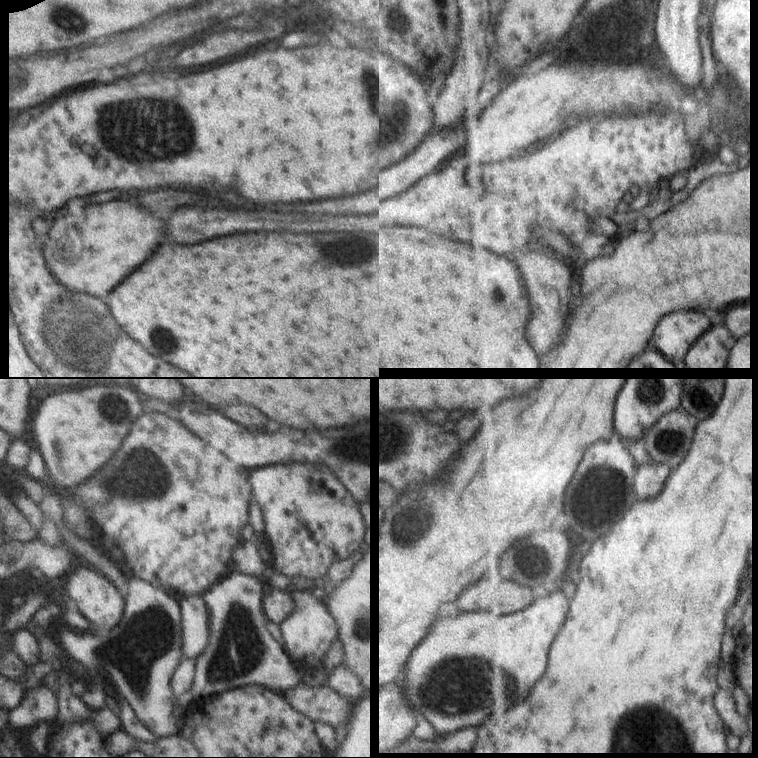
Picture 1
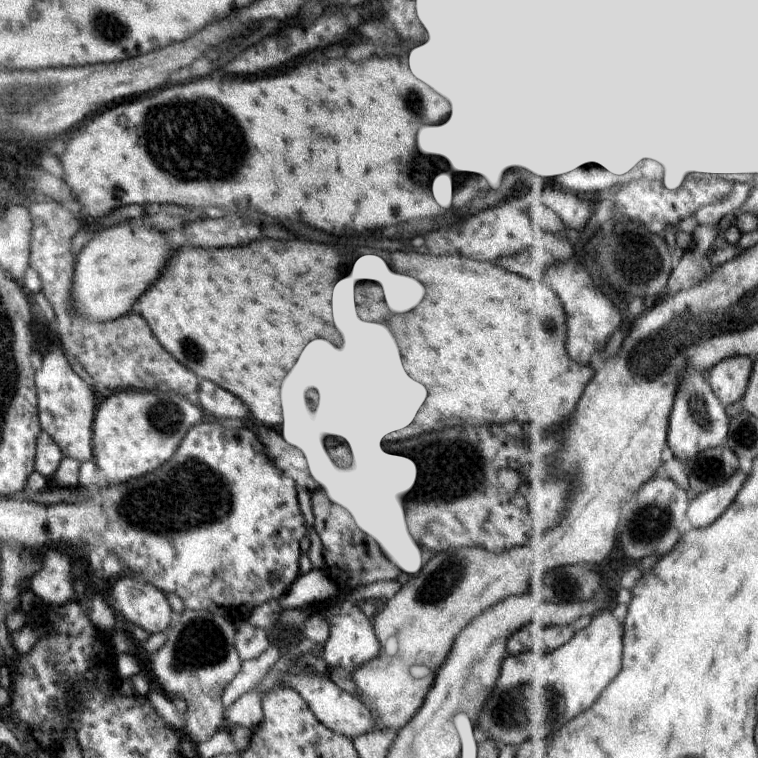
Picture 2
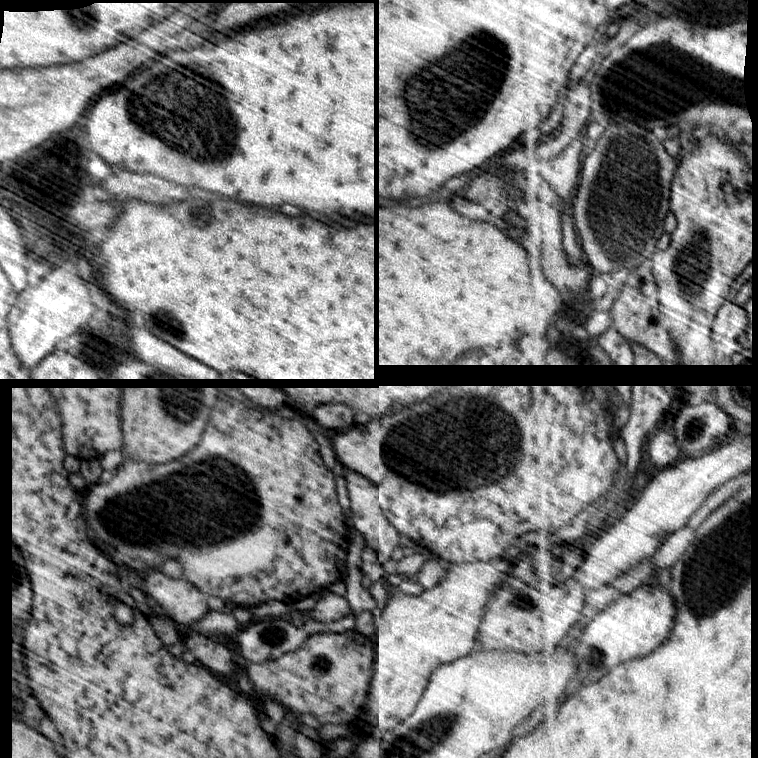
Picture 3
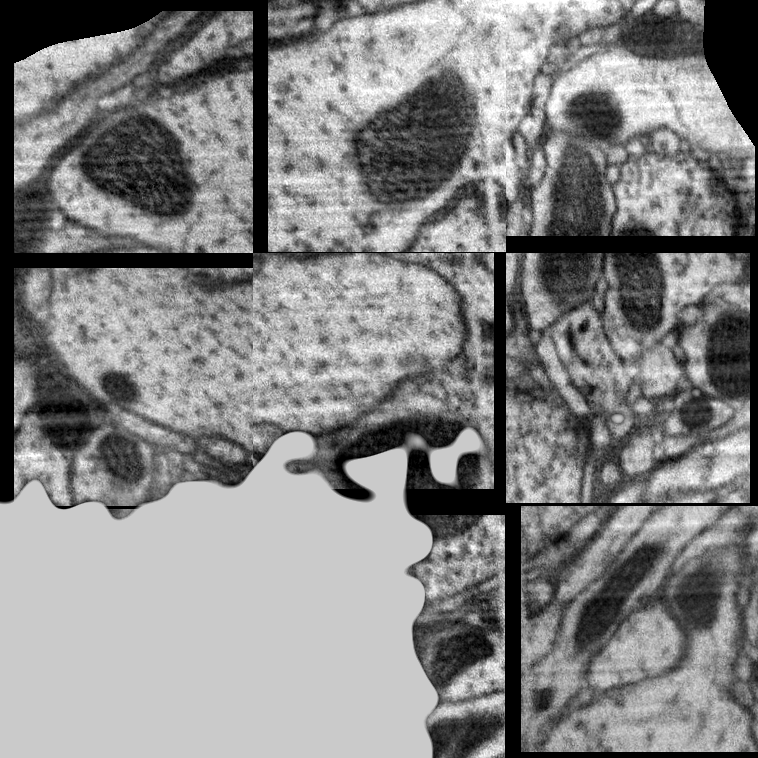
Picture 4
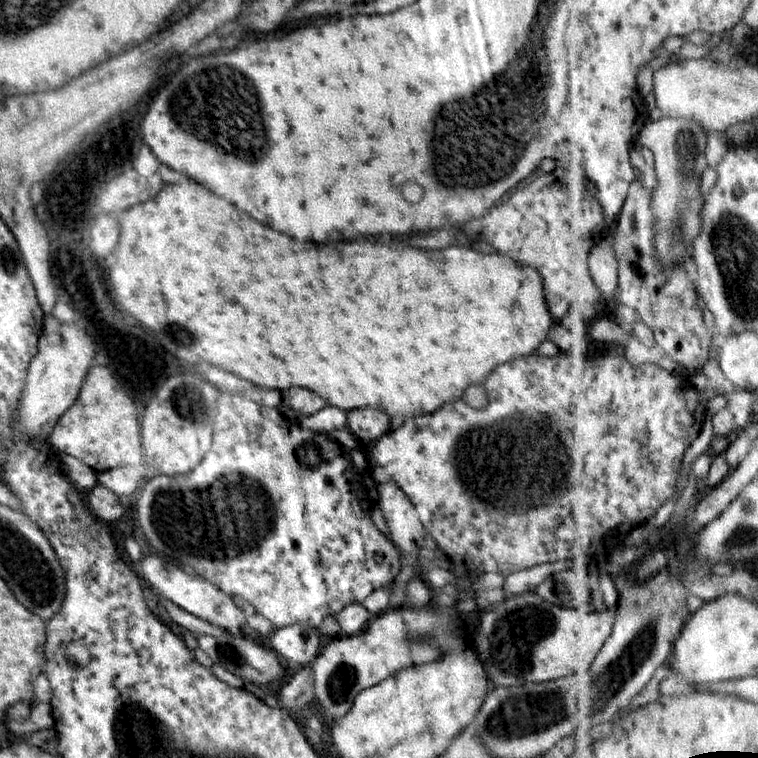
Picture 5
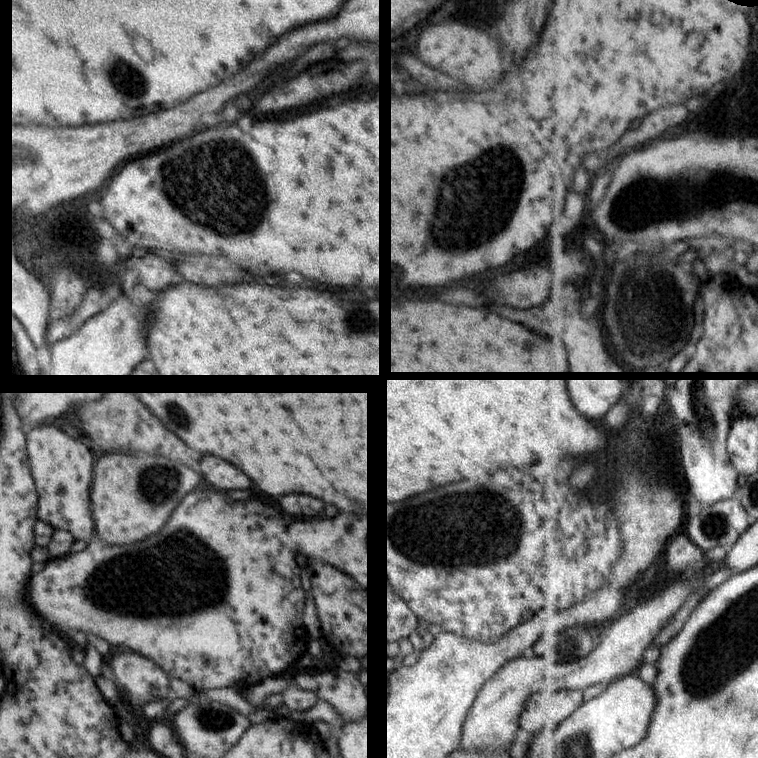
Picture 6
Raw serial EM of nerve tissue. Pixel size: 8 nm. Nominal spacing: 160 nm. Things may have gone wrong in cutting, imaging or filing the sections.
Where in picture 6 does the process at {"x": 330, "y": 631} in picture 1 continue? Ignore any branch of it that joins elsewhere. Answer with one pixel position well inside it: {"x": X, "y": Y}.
{"x": 343, "y": 691}

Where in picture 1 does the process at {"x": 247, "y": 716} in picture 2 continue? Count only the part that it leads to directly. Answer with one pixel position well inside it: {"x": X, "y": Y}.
{"x": 241, "y": 653}

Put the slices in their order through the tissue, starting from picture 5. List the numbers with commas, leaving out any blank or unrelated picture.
5, 4, 3, 6, 2, 1

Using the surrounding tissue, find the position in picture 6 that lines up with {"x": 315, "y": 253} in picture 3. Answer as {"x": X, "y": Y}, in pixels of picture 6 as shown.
{"x": 337, "y": 326}

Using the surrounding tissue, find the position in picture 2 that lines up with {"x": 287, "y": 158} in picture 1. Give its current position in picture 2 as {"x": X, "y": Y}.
{"x": 333, "y": 179}

